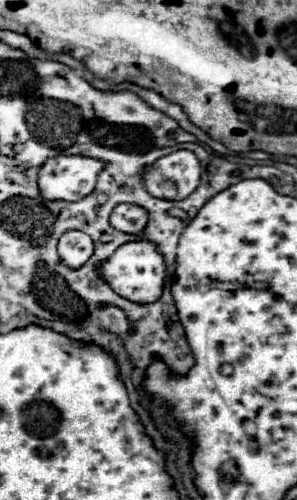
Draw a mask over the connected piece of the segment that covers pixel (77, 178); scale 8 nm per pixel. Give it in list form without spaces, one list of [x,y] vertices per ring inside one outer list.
[[[58,153],[38,171],[40,195],[46,201],[79,201],[94,191],[103,168],[100,159]]]

